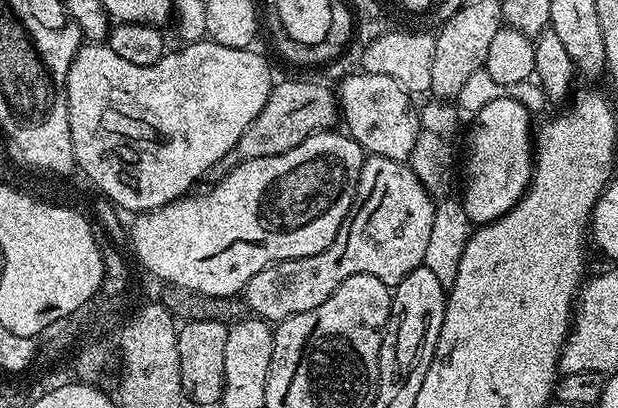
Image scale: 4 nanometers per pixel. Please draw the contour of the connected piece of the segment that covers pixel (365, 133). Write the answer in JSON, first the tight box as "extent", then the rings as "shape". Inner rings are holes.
{"extent":[337,70,419,162],"shape":[[[358,70],[338,81],[337,97],[342,127],[346,135],[352,136],[362,146],[364,153],[404,162],[410,161],[413,146],[417,146],[419,133],[419,112],[411,105],[412,93],[404,90],[400,84],[393,82],[393,78],[388,78],[385,74]]]}

